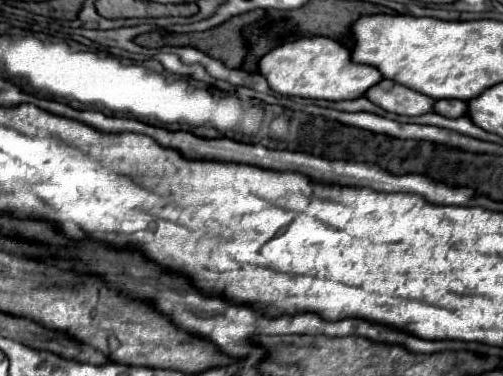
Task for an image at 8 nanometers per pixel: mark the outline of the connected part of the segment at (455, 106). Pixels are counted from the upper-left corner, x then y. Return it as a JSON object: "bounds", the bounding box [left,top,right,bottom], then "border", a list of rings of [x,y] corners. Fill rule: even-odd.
{"bounds":[433,100,467,118],"border":[[[435,100],[433,110],[441,116],[447,118],[459,118],[467,114],[467,102],[459,102],[459,100]]]}

